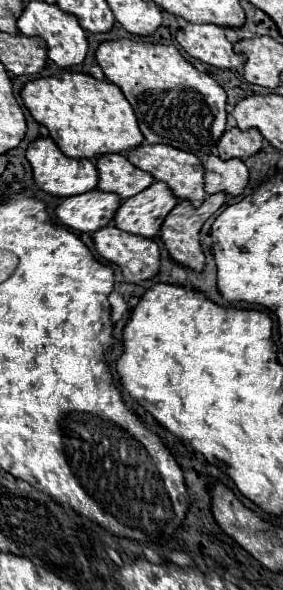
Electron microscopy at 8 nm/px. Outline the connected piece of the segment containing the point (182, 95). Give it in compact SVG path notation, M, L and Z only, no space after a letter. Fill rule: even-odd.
M121 39L121 41L107 41L101 43L97 49L97 63L105 73L105 79L117 85L125 99L131 103L139 129L149 145L171 145L181 151L189 151L193 155L207 157L217 153L217 141L227 129L227 95L219 87L219 83L209 75L209 73L199 73L181 53L175 45L153 45L153 43L143 43L143 41L131 41L131 39Z

